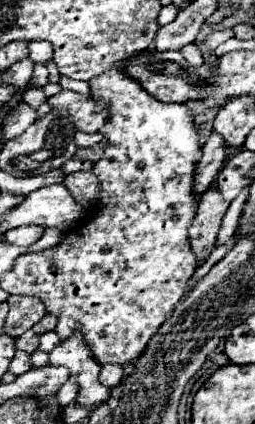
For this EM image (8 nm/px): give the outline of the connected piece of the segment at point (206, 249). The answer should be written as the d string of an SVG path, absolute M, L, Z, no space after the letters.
M217 182L211 184L211 190L207 190L201 196L201 204L197 208L197 214L193 218L193 224L189 226L189 238L191 238L191 250L197 258L197 266L203 264L203 260L211 254L217 242L217 232L221 228L221 220L229 208L229 202L225 202L217 192Z

